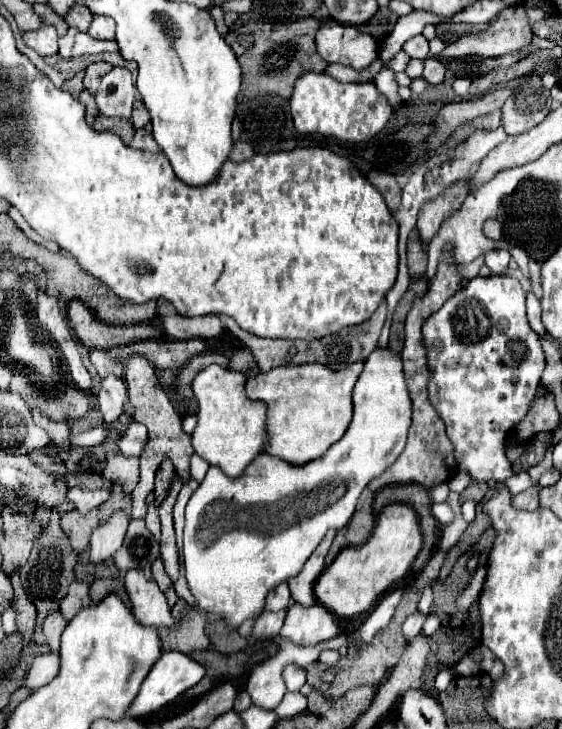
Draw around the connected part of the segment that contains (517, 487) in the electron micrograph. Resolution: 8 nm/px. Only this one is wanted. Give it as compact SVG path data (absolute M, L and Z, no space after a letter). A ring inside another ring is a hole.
M510 276L472 278L454 298L450 298L436 314L424 322L422 332L424 344L428 348L428 362L432 368L432 380L428 386L430 402L446 422L446 432L454 444L458 468L468 470L472 482L504 482L513 496L539 486L526 471L514 472L504 452L508 432L526 416L526 410L538 392L540 376L544 372L544 352L540 338L534 334L534 330L530 330L526 318L526 294L520 282Z

